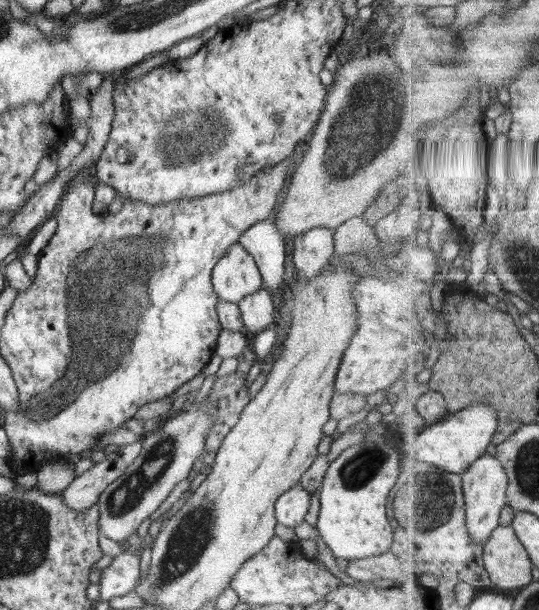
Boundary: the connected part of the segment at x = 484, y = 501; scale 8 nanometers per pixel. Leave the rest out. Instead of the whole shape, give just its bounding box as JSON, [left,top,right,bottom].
[463,453,511,543]

